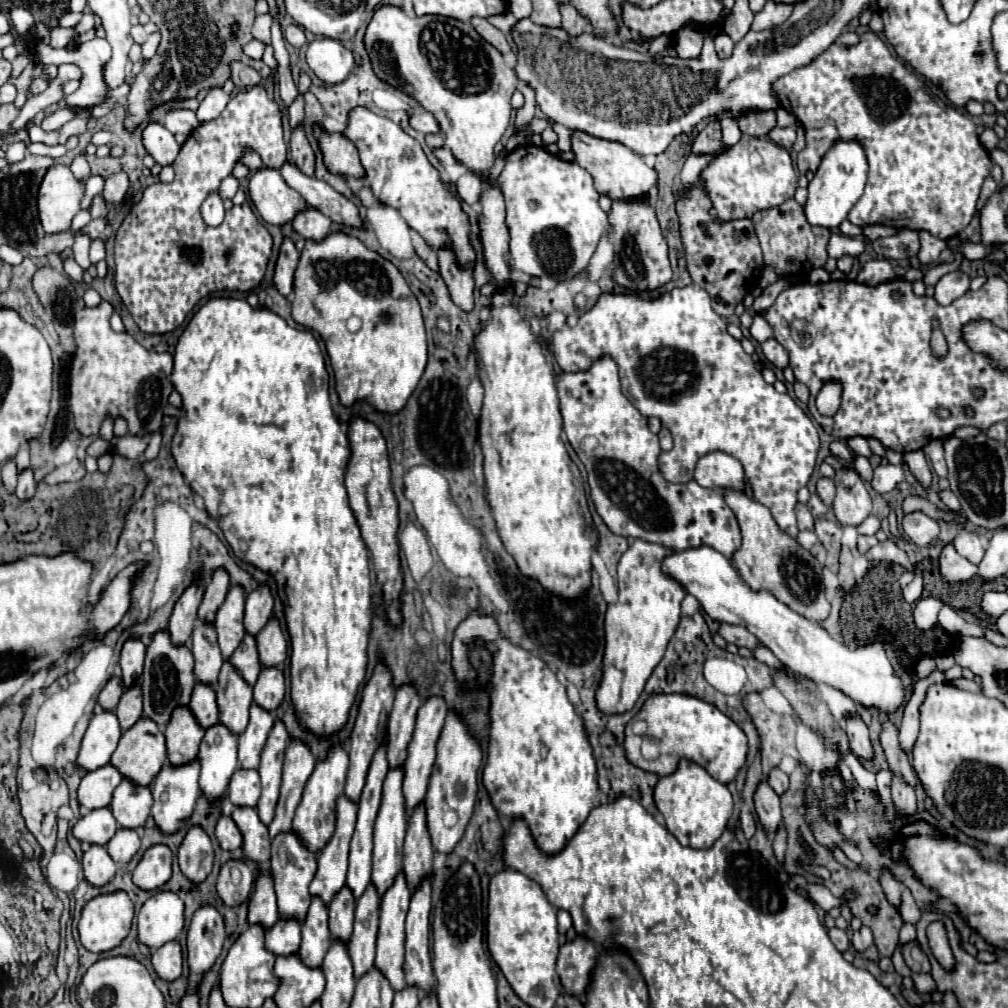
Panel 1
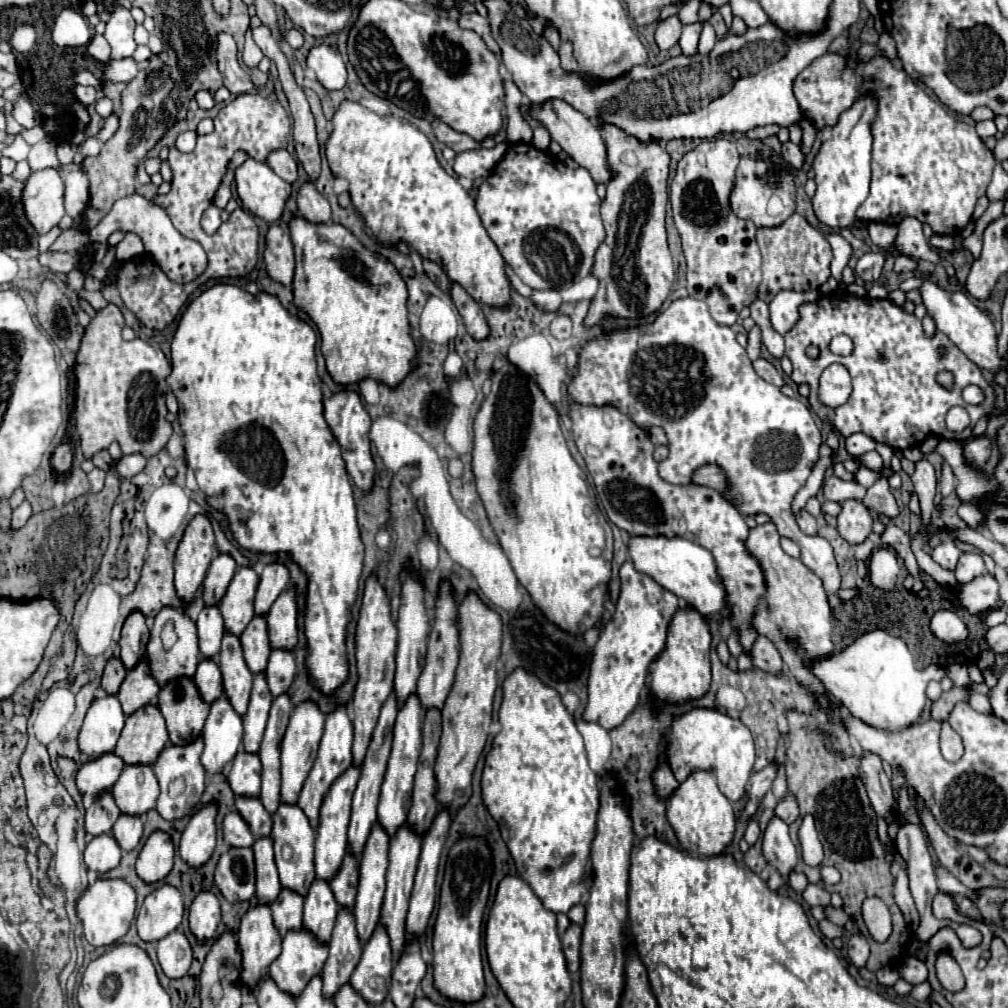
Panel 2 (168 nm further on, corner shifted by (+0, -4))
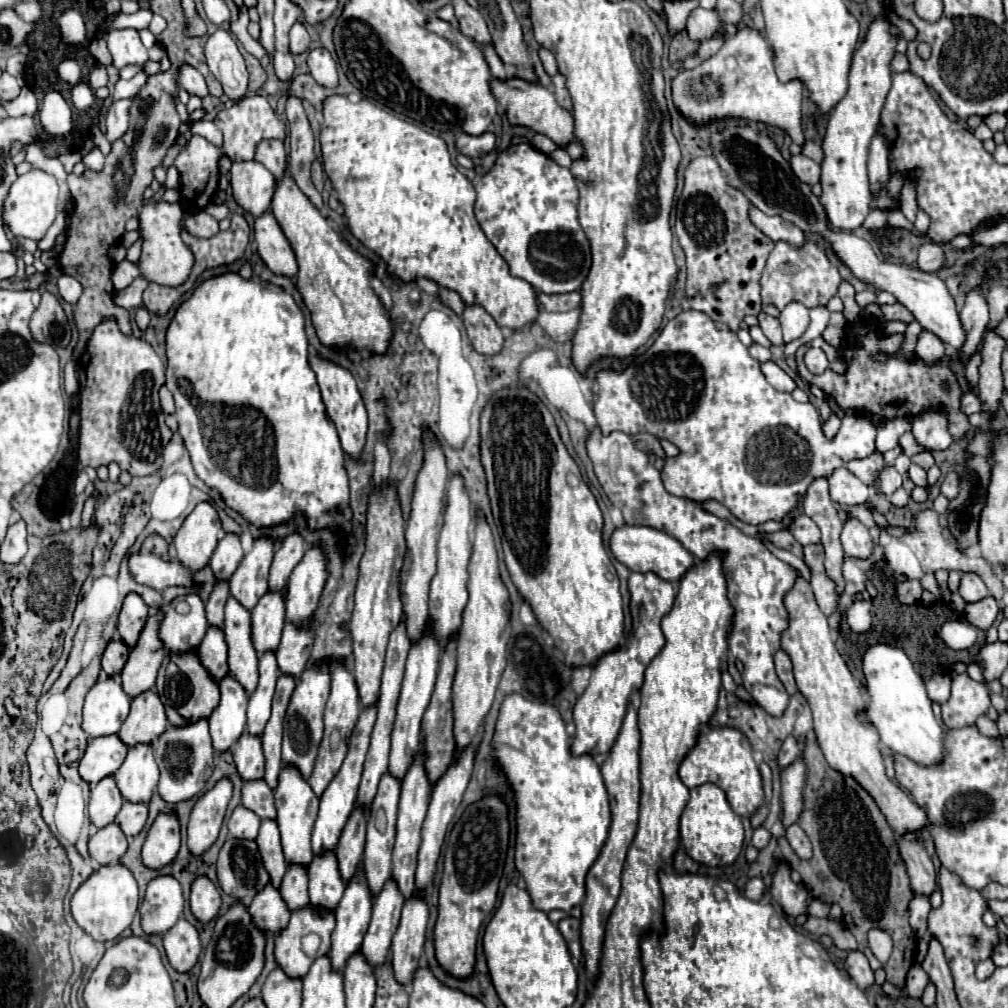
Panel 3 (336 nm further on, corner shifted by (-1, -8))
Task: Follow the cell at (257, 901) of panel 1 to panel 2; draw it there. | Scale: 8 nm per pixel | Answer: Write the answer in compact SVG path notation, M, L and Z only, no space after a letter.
M258 838L252 850L256 856L256 900L268 900L268 904L272 904L282 890L274 864L272 838Z

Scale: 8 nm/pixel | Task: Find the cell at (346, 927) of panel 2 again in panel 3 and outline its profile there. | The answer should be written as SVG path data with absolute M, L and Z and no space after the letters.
M359 868L357 876L347 884L343 898L335 908L337 926L333 930L333 946L329 952L331 968L335 972L345 968L345 960L349 960L353 952L359 952L363 936L369 926L371 908L373 908L371 892Z

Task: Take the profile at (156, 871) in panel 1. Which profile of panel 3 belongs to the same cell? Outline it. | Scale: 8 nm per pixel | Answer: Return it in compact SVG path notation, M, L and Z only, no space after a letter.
M159 814L143 844L143 864L149 870L161 870L171 864L179 852L179 820L169 814Z

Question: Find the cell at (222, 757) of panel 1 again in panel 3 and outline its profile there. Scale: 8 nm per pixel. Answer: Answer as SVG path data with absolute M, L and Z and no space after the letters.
M225 676L219 682L219 688L221 688L219 706L209 716L209 730L215 754L227 752L245 732L247 724L245 710L249 702L249 696L243 690L243 686L231 676Z

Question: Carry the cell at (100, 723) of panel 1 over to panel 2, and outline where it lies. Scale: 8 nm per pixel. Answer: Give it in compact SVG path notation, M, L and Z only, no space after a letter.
M116 694L94 698L78 734L80 750L88 758L112 752L124 728L124 712Z

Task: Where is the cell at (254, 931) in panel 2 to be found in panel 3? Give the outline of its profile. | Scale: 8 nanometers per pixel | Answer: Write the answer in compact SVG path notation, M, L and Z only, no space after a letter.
M267 884L251 900L249 914L253 916L253 924L257 924L257 928L265 928L265 932L273 932L273 934L281 932L281 928L285 928L291 916L279 890L275 890L271 884Z

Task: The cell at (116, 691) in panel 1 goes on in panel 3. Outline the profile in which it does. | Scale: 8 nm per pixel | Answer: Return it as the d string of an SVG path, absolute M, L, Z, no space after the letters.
M115 640L109 642L109 646L105 648L105 654L103 654L103 660L101 660L103 672L107 676L117 676L123 670L127 656L129 656L129 648L123 642L115 642Z

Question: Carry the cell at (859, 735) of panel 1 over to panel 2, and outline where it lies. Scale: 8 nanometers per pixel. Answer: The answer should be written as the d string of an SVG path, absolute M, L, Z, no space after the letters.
M862 752L860 774L862 774L862 780L864 780L866 788L868 788L868 796L870 796L870 802L874 806L876 814L886 824L894 824L896 822L898 828L904 826L906 820L894 808L896 806L896 798L894 798L894 790L892 790L890 778L882 770L882 760L878 756L872 756L870 752Z

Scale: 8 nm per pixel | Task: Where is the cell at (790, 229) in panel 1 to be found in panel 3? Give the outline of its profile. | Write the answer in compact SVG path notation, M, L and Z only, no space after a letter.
M805 240L801 248L793 248L785 242L775 242L773 252L769 254L765 274L761 276L761 298L763 310L771 316L779 316L779 312L793 300L805 304L807 308L815 308L819 304L827 304L831 296L837 294L837 286L841 276L837 268L827 258L825 250L819 248L815 242Z

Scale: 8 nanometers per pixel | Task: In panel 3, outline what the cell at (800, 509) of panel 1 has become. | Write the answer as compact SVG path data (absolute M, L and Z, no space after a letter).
M799 514L799 516L793 520L793 524L789 526L789 532L791 532L803 546L807 546L807 544L817 544L819 538L821 538L821 532L819 532L817 524L815 524L809 516L805 516L805 514Z

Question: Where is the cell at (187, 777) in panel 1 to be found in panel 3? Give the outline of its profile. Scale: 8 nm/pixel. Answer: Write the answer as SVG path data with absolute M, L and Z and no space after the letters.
M207 720L187 724L185 728L169 726L165 730L165 734L159 736L157 748L153 746L153 752L155 752L159 772L161 772L159 796L167 804L179 804L179 802L191 800L205 788L205 782L209 780L209 776L213 772L213 764L215 764Z

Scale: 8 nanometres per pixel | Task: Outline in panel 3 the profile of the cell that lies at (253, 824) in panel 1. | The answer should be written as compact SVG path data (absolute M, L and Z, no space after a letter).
M251 780L243 784L241 790L241 804L255 812L259 818L275 820L275 804L273 804L273 790L265 784L265 780Z

